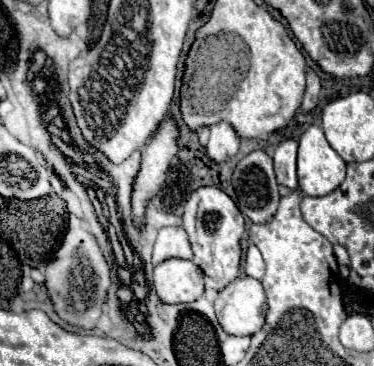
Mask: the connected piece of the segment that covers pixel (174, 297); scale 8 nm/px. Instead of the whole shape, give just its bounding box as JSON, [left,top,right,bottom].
[154,258,204,302]

